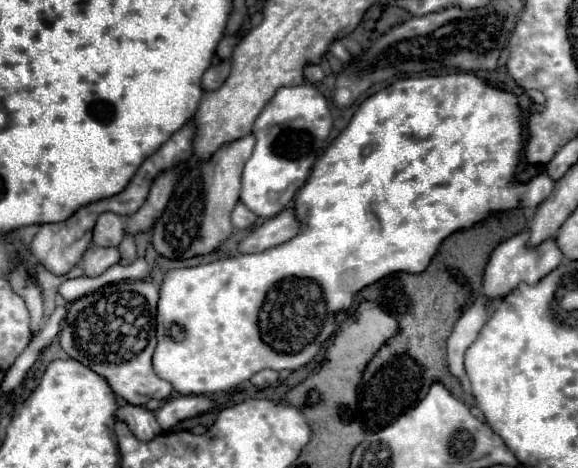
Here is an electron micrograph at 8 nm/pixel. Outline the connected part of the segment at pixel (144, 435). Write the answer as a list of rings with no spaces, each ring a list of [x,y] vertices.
[[[121,403],[117,417],[121,421],[125,421],[129,425],[129,429],[133,431],[133,435],[139,441],[151,441],[157,435],[161,435],[161,427],[155,421],[155,415],[151,411],[147,411],[145,407],[135,407],[129,403]]]

